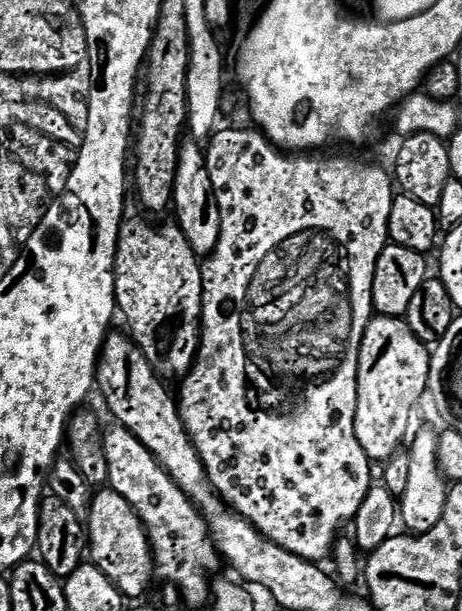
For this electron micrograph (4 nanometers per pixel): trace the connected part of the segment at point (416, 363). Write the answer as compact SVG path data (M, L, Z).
M372 316L359 352L360 406L354 421L354 433L372 462L385 463L402 448L413 409L430 388L431 361L432 350L408 327L403 317Z

